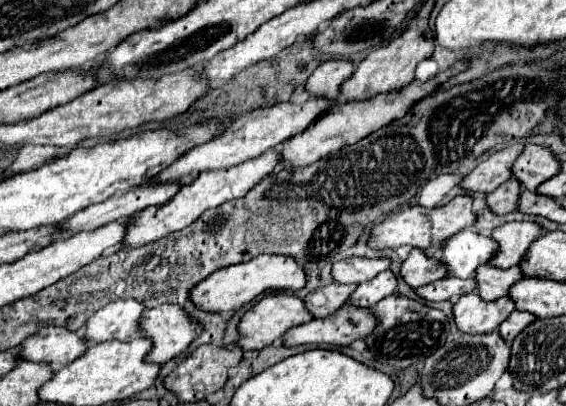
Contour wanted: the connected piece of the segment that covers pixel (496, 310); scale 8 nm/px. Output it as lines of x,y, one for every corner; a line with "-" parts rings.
477,293
461,295
453,305
453,315
459,331
477,335
495,331
501,321
505,321
511,311
515,311
515,303
511,297
499,297
495,301
483,301

